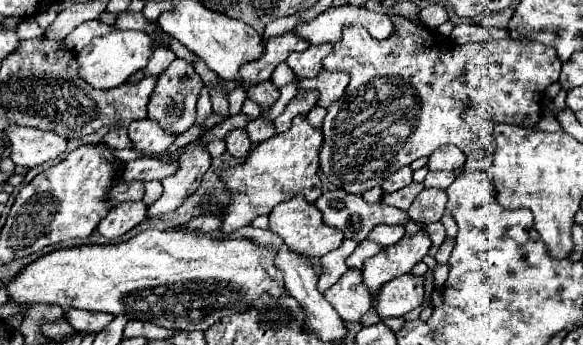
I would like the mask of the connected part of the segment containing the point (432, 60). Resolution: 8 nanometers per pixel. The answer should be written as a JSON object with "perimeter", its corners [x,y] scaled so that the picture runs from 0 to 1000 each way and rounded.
{"perimeter":[[[672,46],[672,58],[679,70],[679,99],[655,116],[655,122],[635,110],[635,99],[621,75],[590,75],[583,122],[573,128],[573,145],[552,180],[552,191],[566,209],[569,203],[590,203],[590,209],[600,214],[600,243],[597,243],[590,278],[563,313],[563,330],[559,330],[556,365],[552,365],[556,412],[552,412],[552,429],[549,429],[549,487],[573,539],[583,539],[587,551],[593,551],[600,562],[624,562],[628,551],[635,551],[642,539],[652,539],[679,493],[686,493],[693,481],[703,481],[720,452],[738,452],[748,429],[755,429],[762,417],[786,423],[803,458],[840,452],[840,446],[847,446],[847,359],[858,359],[858,354],[861,359],[882,359],[882,365],[919,365],[923,359],[923,348],[926,348],[926,290],[933,278],[933,261],[947,238],[957,238],[961,197],[964,197],[964,180],[954,168],[954,145],[947,145],[943,133],[933,133],[926,122],[889,122],[889,116],[840,116],[840,122],[830,122],[830,128],[792,128],[792,133],[786,133],[772,110],[755,104],[744,87],[731,87],[731,81],[720,81],[720,75],[707,70],[693,46]]]}

